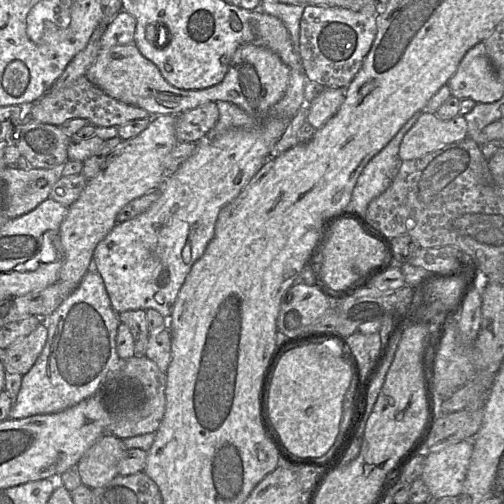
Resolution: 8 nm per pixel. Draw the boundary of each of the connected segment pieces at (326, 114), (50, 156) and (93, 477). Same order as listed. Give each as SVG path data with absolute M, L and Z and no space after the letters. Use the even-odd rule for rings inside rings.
M325 87L307 105L308 121L315 129L321 128L333 117L345 100L345 88Z
M27 119L17 126L4 141L6 145L16 145L21 155L30 163L31 168L60 169L69 160L67 149L70 140L71 137L59 126Z
M113 434L100 437L75 467L82 484L95 489L115 478L118 475L118 462L125 449L122 439Z

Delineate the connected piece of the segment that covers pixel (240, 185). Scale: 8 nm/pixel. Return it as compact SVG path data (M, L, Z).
M266 117L252 128L231 128L212 140L203 137L196 143L193 154L160 187L161 195L145 212L135 218L117 223L98 243L93 254L93 269L101 276L111 306L118 314L128 310L154 309L167 319L193 264L204 254L212 240L221 209L236 198L250 179L275 154L275 145L291 119Z

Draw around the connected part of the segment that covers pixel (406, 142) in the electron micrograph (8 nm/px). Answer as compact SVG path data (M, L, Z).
M424 109L403 137L399 157L402 161L418 159L447 144L461 141L467 136L467 122L463 115L442 120L435 112Z

